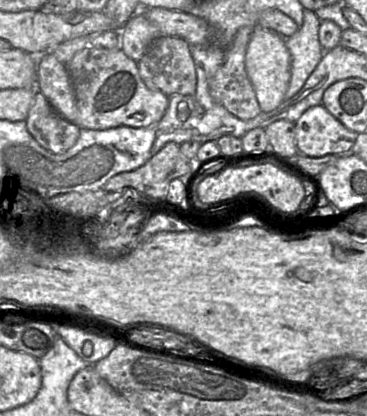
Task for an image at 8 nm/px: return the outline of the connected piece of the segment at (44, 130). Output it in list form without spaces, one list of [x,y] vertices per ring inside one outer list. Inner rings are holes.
[[[38,91],[25,120],[28,132],[53,154],[63,154],[77,142],[81,128],[62,117]]]

